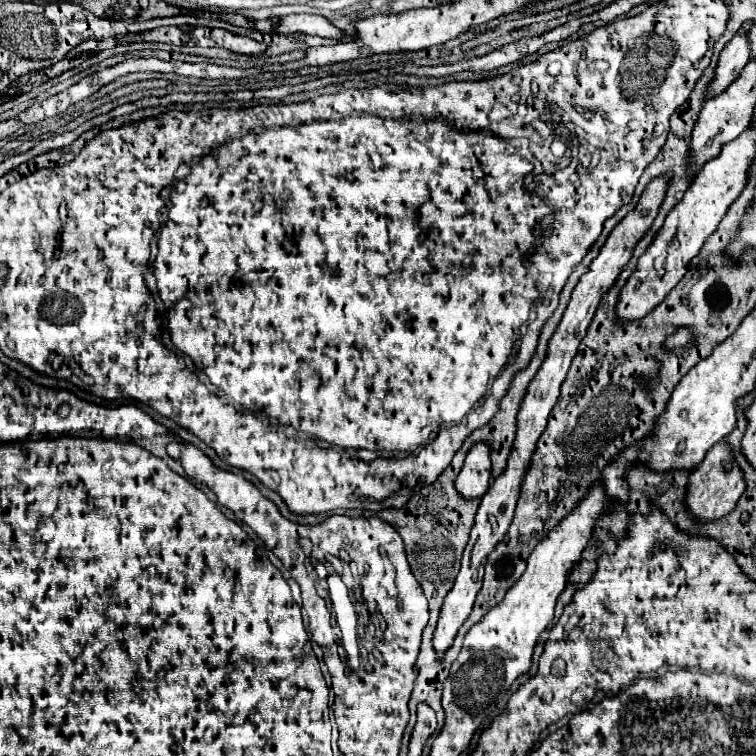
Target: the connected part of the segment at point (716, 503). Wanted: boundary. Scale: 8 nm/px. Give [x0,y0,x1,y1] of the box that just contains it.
[685,440,745,524]

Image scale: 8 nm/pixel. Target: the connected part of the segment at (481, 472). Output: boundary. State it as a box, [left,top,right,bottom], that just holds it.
[455,444,491,500]

